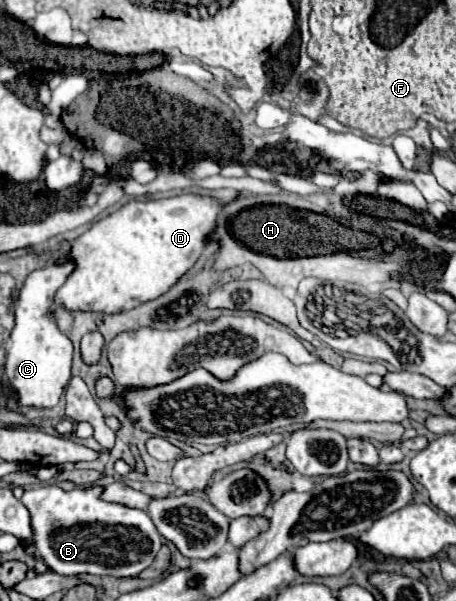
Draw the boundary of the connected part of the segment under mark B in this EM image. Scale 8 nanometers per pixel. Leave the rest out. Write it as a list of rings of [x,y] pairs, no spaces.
[[[41,485],[23,493],[21,503],[31,513],[35,527],[35,547],[49,569],[63,577],[109,575],[137,577],[147,569],[161,549],[161,533],[151,517],[141,509],[129,509],[99,499],[103,487],[73,487],[63,491],[55,485]]]

